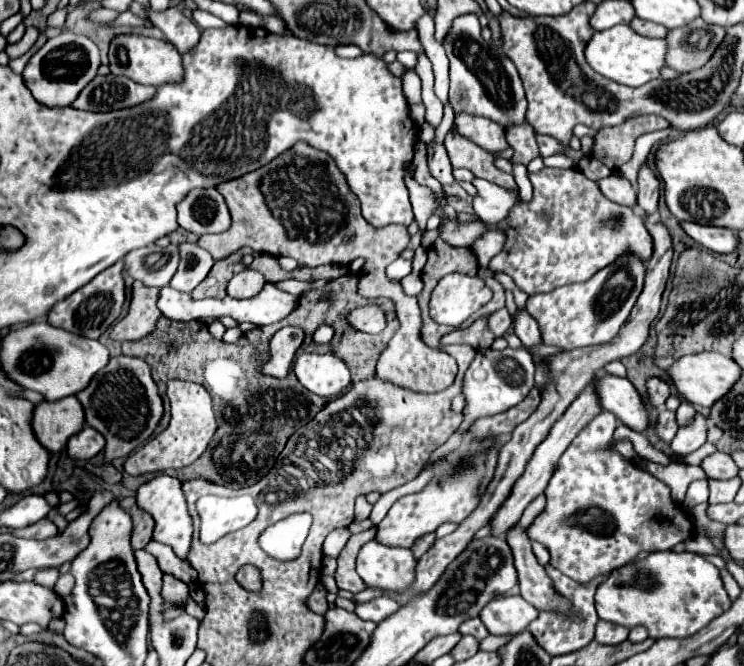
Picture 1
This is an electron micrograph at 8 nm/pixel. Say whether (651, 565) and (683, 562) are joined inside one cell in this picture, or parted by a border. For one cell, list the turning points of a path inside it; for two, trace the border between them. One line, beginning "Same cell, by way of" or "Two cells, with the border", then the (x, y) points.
Same cell, by way of (682, 563)

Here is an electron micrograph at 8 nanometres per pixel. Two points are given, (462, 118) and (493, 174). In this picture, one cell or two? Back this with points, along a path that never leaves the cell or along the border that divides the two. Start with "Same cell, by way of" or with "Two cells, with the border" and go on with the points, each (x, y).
Two cells, with the border (457, 132), (459, 135), (462, 135), (466, 140), (472, 141), (475, 145), (478, 145), (478, 147), (485, 149), (486, 152), (495, 155)

